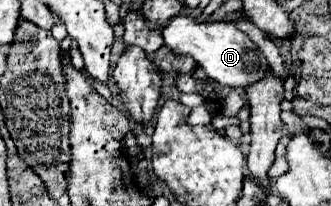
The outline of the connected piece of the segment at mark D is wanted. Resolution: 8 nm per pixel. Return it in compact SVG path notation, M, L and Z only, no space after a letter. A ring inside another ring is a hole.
M173 16L167 26L161 28L165 46L179 56L191 56L197 66L215 82L231 86L231 88L245 88L265 76L269 64L261 50L249 40L247 34L235 28L233 22L199 22L195 16Z

